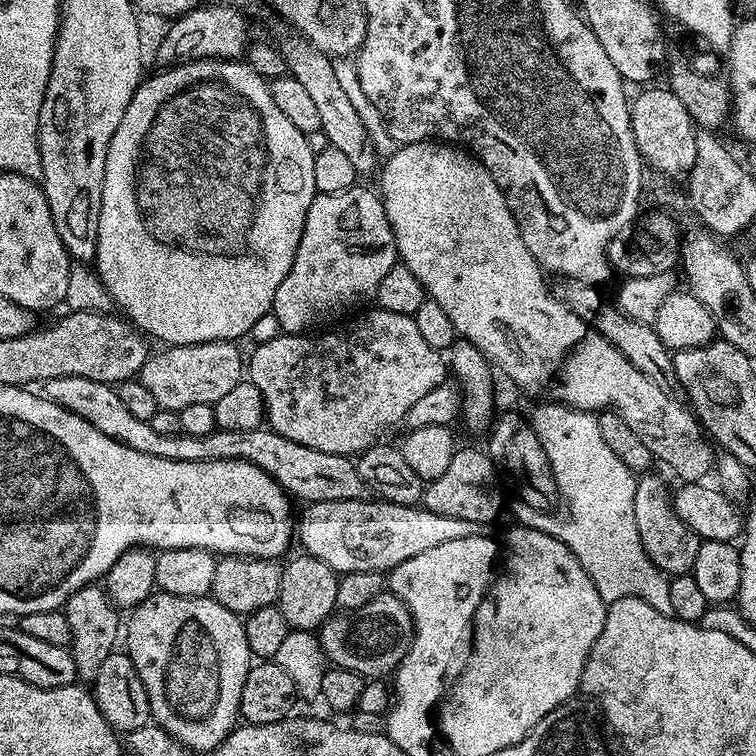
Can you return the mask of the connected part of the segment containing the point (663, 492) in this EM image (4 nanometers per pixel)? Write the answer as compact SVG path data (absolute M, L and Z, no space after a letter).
M641 475L636 481L634 522L638 522L638 538L642 538L642 546L658 570L669 577L687 576L694 566L694 558L698 558L698 546L702 541L672 509L670 488L664 485L663 478L652 475Z

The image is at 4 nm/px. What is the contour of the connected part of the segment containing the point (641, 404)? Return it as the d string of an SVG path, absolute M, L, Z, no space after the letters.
M419 140L413 144L399 145L395 150L397 152L385 164L383 161L382 167L379 169L380 188L378 187L378 195L384 204L386 218L392 227L399 263L405 264L413 272L414 278L418 278L418 282L422 282L425 293L430 299L438 302L438 306L442 306L442 310L446 310L450 322L454 322L457 337L468 340L474 346L478 346L478 350L482 350L482 359L485 360L486 366L492 371L492 375L496 377L497 381L505 389L508 387L514 395L528 398L528 401L533 403L565 406L568 410L582 410L593 414L617 412L630 426L630 430L634 430L634 434L638 434L638 438L642 438L642 443L645 444L646 450L650 450L652 457L659 463L661 460L674 475L681 476L679 478L681 481L703 481L707 477L704 475L707 472L709 475L713 471L714 451L712 452L713 445L696 419L695 413L682 410L679 406L671 404L662 394L662 390L658 390L658 386L654 386L654 382L650 382L650 378L646 378L641 372L634 370L634 366L630 366L630 362L626 362L626 358L622 358L622 354L618 354L618 350L614 350L614 342L610 342L610 338L606 338L606 334L602 334L602 330L598 330L598 326L594 326L594 322L590 322L590 318L586 318L582 314L582 310L575 301L568 302L548 286L549 279L540 269L539 262L530 254L530 250L520 233L520 228L512 218L508 203L504 201L504 196L500 193L500 186L496 183L495 176L471 152L447 142Z

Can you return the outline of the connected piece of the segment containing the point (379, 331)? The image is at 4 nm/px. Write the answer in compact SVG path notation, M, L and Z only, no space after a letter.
M379 306L364 311L356 314L361 316L353 315L349 324L341 323L337 332L281 334L251 349L252 357L249 355L246 360L246 376L262 394L266 424L273 432L326 454L352 458L377 443L391 424L399 425L418 398L445 383L445 357L443 360L438 349L422 338L413 317L394 314Z

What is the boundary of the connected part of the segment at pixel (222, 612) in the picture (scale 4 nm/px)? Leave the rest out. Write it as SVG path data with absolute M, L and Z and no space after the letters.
M157 591L151 596L147 596L138 607L131 609L129 618L126 620L126 636L128 632L128 645L126 651L128 657L134 662L134 670L138 670L138 678L142 678L142 686L146 686L146 694L150 698L150 710L152 720L160 727L167 730L175 740L182 742L189 753L204 752L210 754L217 748L223 740L237 727L240 720L240 699L242 698L242 686L246 683L246 674L251 670L254 657L250 646L246 642L246 630L244 621L239 616L235 616L226 606L222 606L217 600L213 600L211 595L199 596L198 598L178 598L174 594L166 594Z

